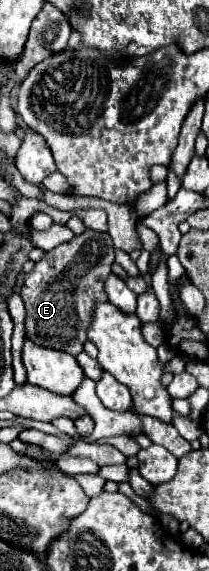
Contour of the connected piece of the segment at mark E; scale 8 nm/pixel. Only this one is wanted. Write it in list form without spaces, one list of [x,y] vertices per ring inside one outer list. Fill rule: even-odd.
[[[86,229],[72,241],[46,251],[44,259],[26,275],[20,291],[26,303],[26,337],[44,347],[68,351],[76,357],[88,339],[86,329],[92,319],[92,303],[96,303],[96,299],[106,299],[104,279],[112,271],[112,263],[114,247],[110,235],[92,229]]]

